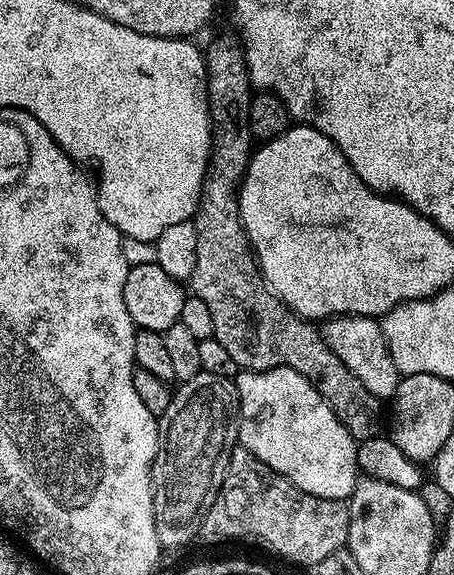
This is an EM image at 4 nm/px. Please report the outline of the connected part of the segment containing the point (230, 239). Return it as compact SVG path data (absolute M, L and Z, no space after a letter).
M238 35L219 36L208 48L205 48L205 59L207 61L207 104L211 107L211 127L213 129L213 149L211 151L211 162L207 168L207 178L203 182L201 195L199 197L199 211L193 217L193 223L197 230L197 267L193 269L189 281L190 291L205 306L209 306L209 314L213 314L213 337L225 351L233 357L233 362L245 372L264 372L274 368L292 368L297 374L304 376L310 384L321 394L321 398L337 414L349 434L358 442L368 440L380 435L385 420L379 415L384 415L385 408L381 401L369 394L365 386L329 350L329 346L323 341L322 331L312 321L304 320L303 317L292 312L270 288L259 270L259 262L255 253L251 251L251 243L247 237L247 231L243 225L243 219L239 213L239 185L243 182L243 175L247 173L247 163L251 161L253 151L253 137L249 126L249 106L253 95L251 75L247 69L247 58L243 51L243 45Z

